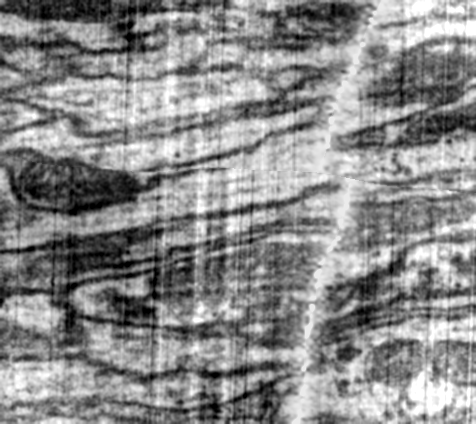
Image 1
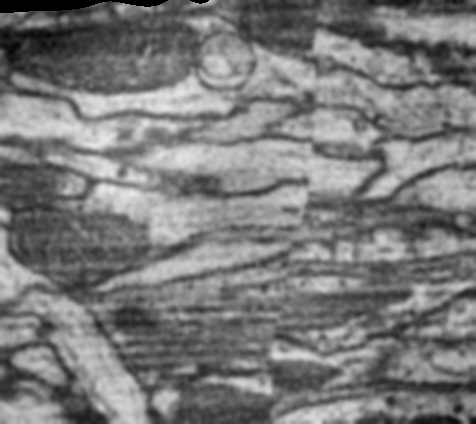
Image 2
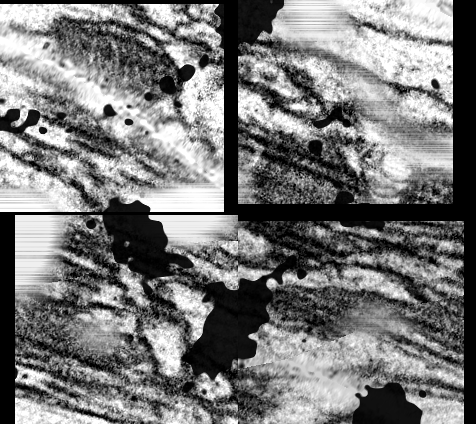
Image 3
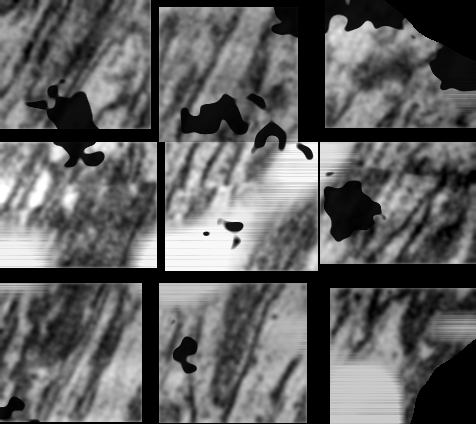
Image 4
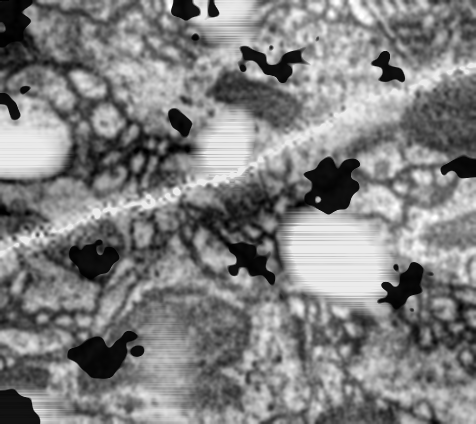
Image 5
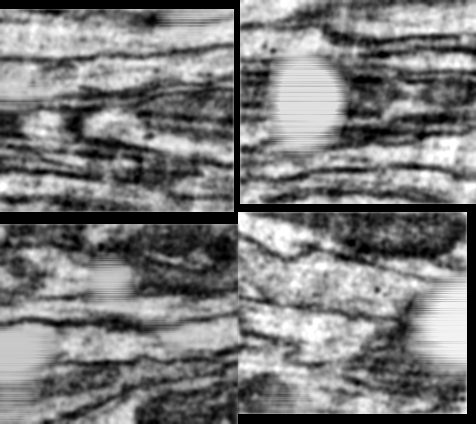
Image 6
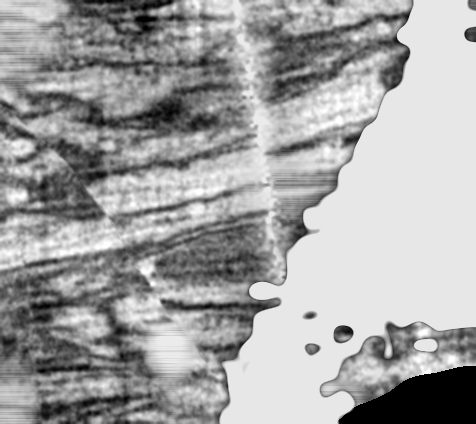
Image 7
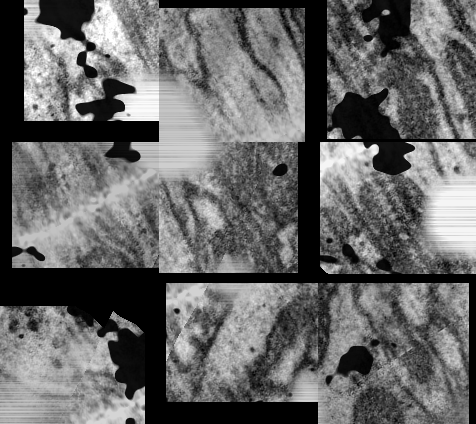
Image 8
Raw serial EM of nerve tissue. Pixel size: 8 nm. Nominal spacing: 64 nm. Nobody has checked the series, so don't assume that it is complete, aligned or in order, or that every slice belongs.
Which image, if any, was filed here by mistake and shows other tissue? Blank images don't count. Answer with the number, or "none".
5

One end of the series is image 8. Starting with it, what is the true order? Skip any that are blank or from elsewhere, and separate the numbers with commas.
8, 2, 3, 1, 7, 6, 4

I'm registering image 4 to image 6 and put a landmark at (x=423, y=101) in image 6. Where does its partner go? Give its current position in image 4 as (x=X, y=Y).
(x=27, y=393)

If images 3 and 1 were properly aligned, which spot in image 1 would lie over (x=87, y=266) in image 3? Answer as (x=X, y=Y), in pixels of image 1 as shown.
(x=206, y=373)

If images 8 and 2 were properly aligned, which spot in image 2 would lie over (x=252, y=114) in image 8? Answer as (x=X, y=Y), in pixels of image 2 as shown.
(x=240, y=156)

